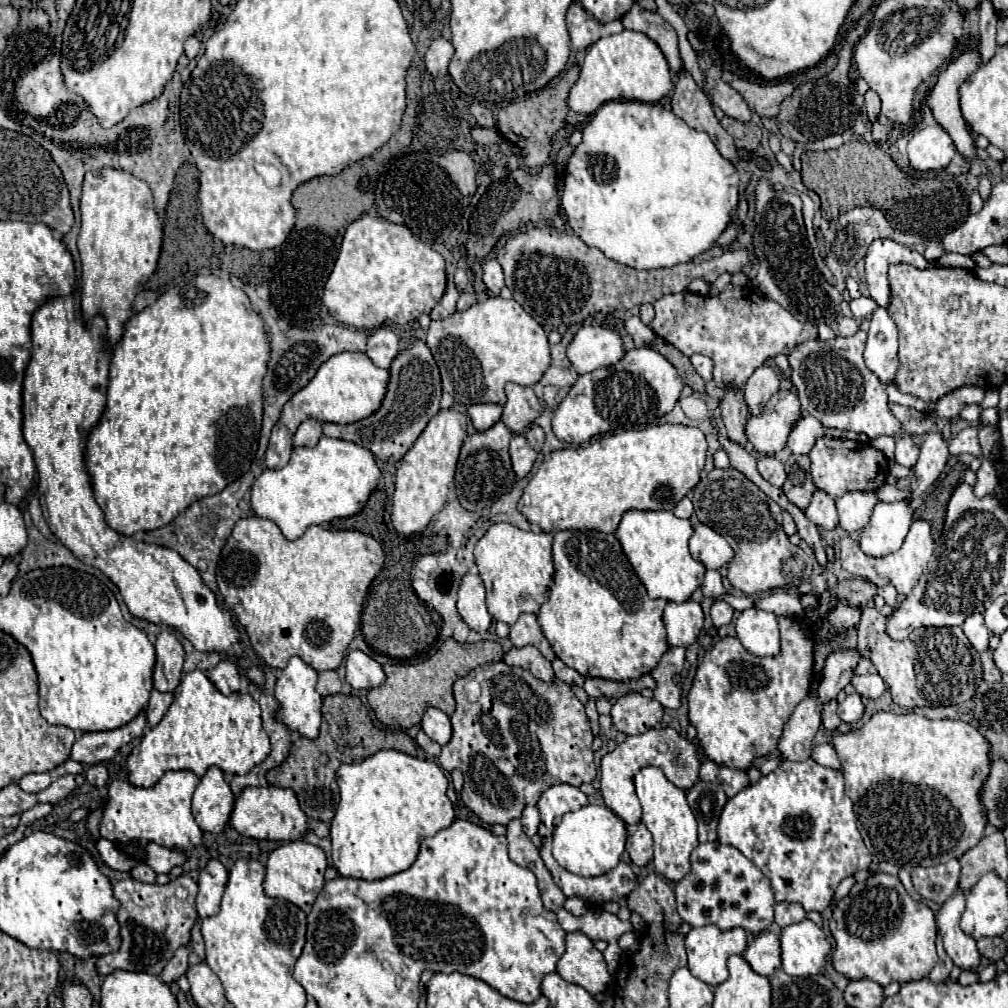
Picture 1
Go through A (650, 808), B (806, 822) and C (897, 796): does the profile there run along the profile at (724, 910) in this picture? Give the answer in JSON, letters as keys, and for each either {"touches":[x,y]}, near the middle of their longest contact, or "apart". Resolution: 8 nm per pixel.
{"A":{"touches":[690,865]},"B":{"touches":[754,864]},"C":"apart"}

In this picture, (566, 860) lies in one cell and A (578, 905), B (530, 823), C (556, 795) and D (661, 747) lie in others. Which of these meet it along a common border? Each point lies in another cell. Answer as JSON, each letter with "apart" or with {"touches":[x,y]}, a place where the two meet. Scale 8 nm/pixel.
{"A":"apart","B":"apart","C":{"touches":[565,814]},"D":{"touches":[617,815]}}

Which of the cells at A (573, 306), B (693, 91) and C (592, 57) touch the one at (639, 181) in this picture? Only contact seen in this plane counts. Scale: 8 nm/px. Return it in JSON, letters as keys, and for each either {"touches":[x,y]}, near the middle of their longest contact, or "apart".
{"A":{"touches":[621,262]},"B":{"touches":[704,132]},"C":{"touches":[624,100]}}

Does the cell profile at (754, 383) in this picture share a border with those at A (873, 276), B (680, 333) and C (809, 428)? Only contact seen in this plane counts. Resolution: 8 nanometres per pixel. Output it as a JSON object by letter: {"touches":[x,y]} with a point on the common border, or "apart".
{"A":"apart","B":{"touches":[752,373]},"C":"apart"}

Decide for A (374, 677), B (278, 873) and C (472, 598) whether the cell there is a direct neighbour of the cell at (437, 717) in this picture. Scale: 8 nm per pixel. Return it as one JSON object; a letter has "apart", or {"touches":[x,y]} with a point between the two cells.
{"A":"apart","B":"apart","C":"apart"}

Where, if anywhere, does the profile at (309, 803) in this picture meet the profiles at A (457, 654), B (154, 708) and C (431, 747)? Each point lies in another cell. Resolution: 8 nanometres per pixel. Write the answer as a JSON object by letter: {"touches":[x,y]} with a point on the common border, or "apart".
{"A":{"touches":[394,729]},"B":"apart","C":{"touches":[417,746]}}

